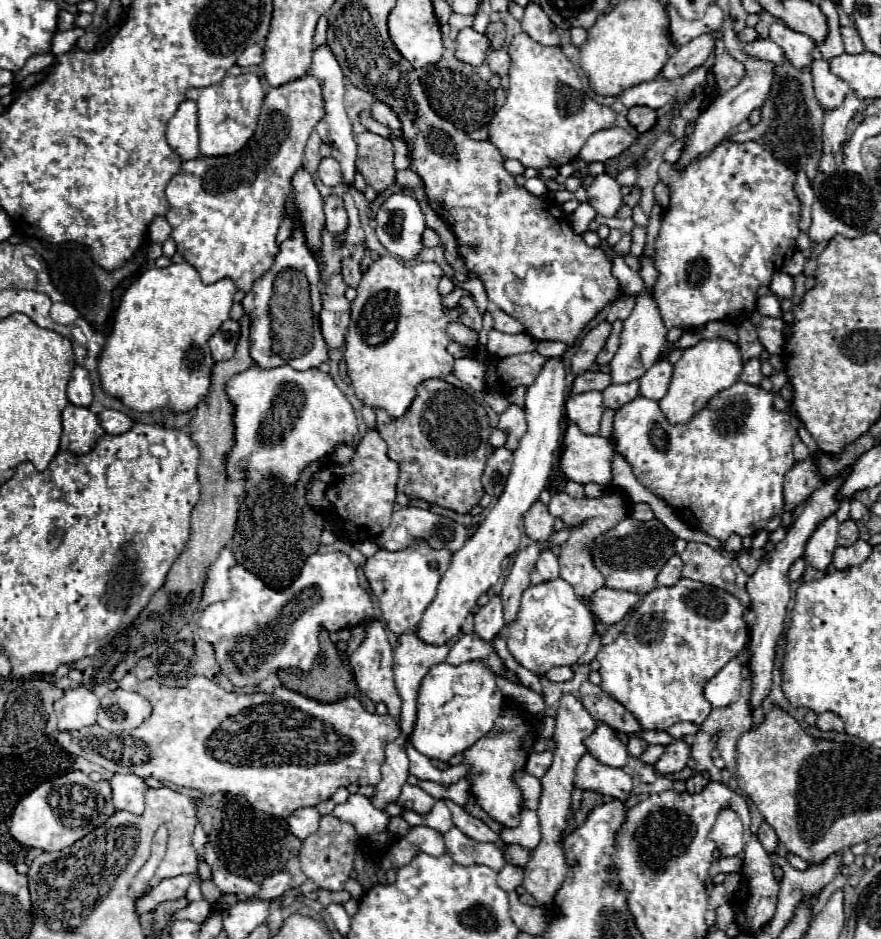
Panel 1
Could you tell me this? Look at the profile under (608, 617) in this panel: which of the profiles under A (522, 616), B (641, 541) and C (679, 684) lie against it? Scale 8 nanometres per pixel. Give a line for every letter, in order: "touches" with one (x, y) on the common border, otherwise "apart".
A: touches (590, 611)
B: touches (623, 590)
C: touches (634, 607)

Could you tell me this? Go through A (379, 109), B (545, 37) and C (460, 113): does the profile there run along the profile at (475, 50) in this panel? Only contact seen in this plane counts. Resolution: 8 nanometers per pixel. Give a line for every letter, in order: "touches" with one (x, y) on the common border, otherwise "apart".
A: apart
B: apart
C: touches (459, 59)

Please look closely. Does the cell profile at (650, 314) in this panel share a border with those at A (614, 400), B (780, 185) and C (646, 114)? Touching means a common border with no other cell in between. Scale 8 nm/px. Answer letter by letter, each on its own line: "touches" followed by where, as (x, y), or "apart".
A: touches (625, 382)
B: touches (654, 296)
C: apart

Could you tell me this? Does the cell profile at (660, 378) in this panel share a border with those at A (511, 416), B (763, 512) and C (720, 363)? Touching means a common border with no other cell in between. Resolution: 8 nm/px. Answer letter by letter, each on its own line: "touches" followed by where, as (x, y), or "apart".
A: apart
B: touches (648, 397)
C: touches (669, 383)

